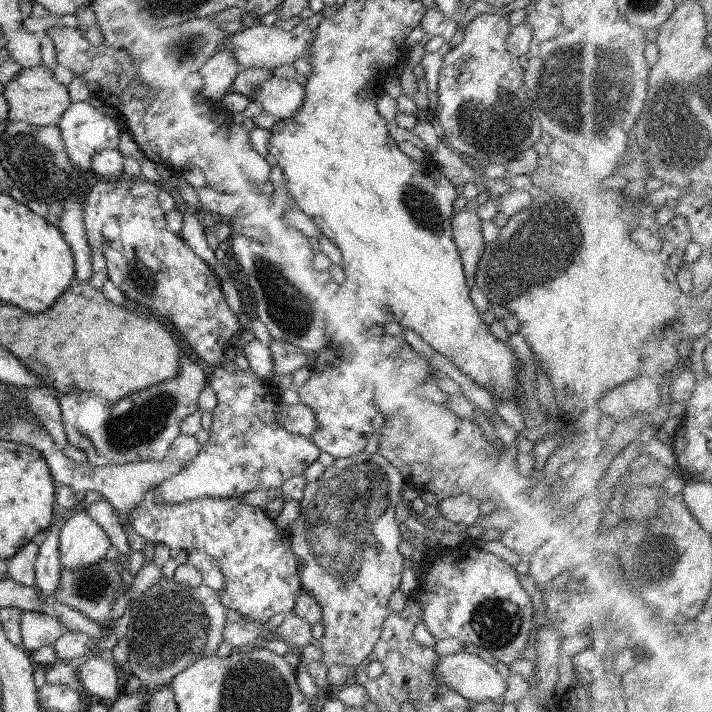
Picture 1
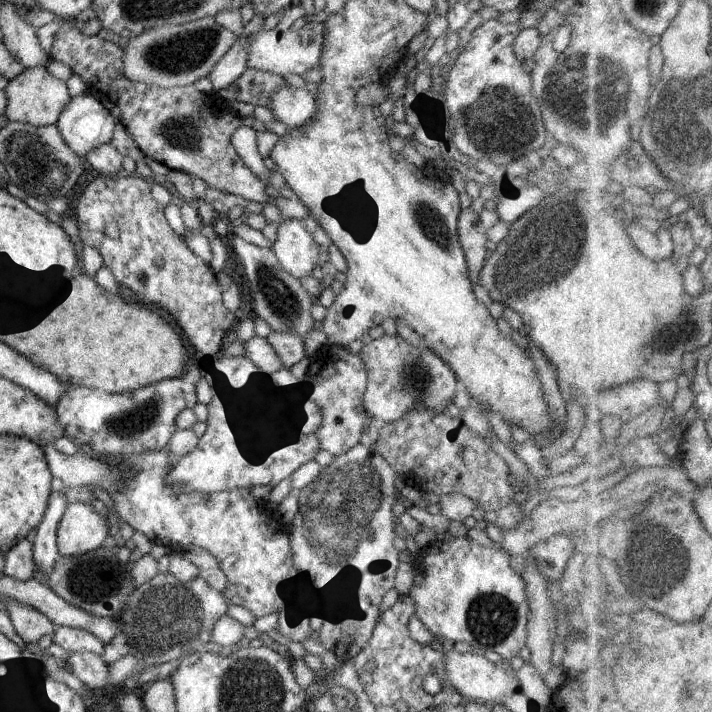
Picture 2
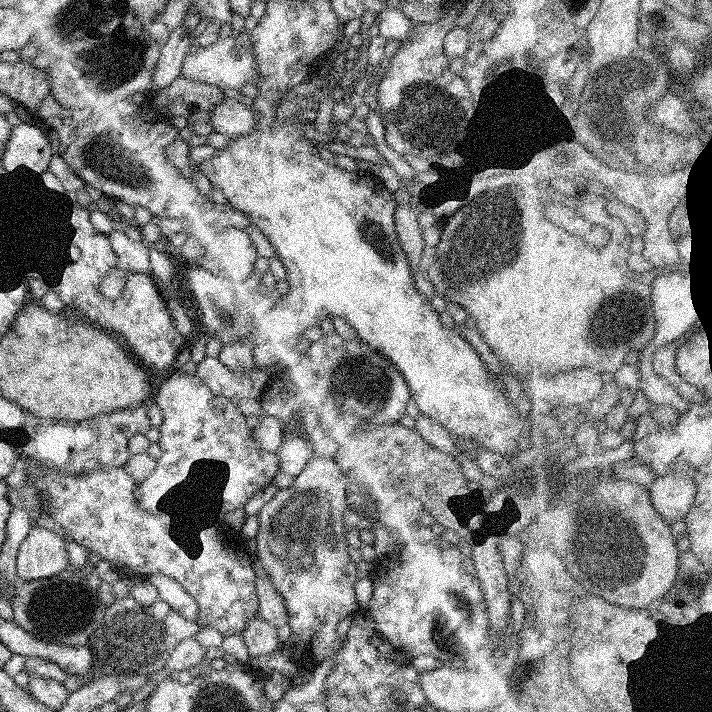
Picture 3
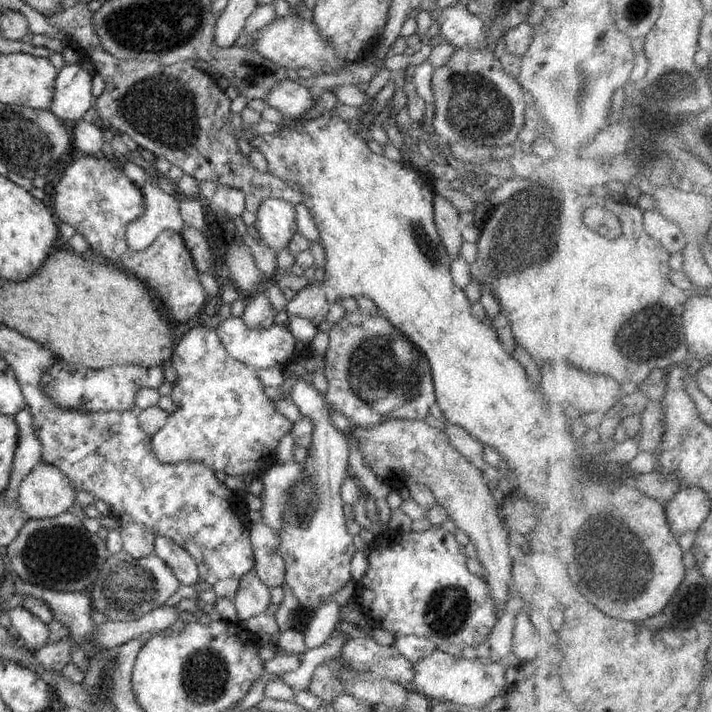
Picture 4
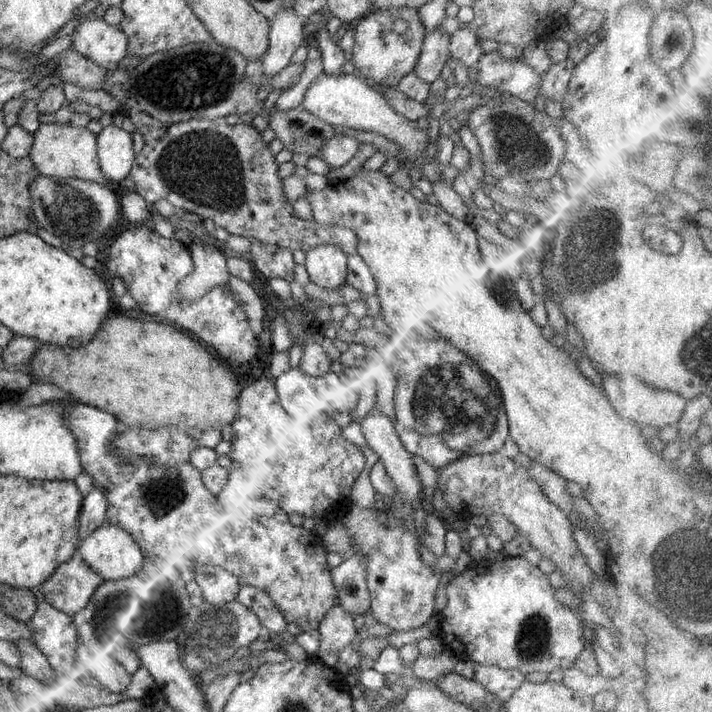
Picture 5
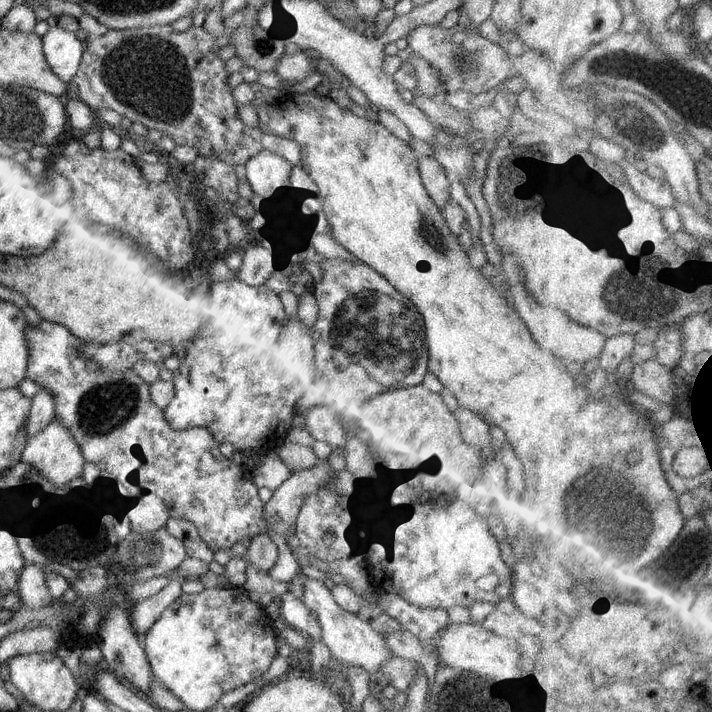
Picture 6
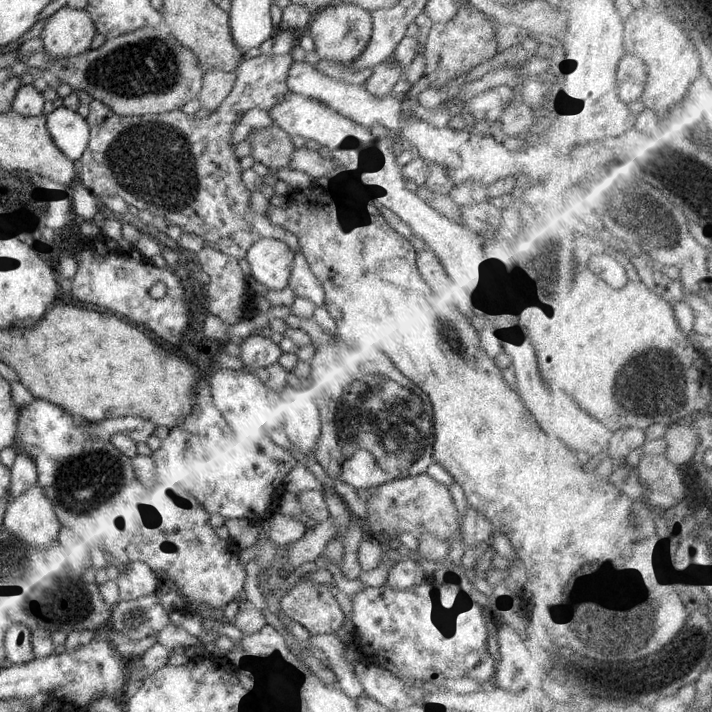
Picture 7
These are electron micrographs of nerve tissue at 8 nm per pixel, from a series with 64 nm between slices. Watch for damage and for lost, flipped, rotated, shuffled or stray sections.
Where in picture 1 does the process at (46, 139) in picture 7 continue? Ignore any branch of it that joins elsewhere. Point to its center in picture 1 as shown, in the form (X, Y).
(34, 97)

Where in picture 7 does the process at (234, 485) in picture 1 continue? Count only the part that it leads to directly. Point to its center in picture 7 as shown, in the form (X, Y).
(230, 466)

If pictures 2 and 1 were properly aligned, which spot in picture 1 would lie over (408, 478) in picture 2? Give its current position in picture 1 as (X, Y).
(414, 481)

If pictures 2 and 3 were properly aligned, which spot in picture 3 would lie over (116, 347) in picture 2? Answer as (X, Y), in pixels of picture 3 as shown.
(66, 377)

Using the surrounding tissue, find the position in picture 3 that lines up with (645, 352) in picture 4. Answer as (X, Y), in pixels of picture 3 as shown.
(619, 338)

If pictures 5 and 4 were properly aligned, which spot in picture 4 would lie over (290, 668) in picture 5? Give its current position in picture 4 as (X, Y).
(206, 624)

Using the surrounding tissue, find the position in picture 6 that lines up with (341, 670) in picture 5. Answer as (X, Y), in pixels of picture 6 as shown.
(264, 603)

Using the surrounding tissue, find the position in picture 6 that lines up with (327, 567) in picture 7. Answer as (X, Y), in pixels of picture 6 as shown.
(340, 491)

